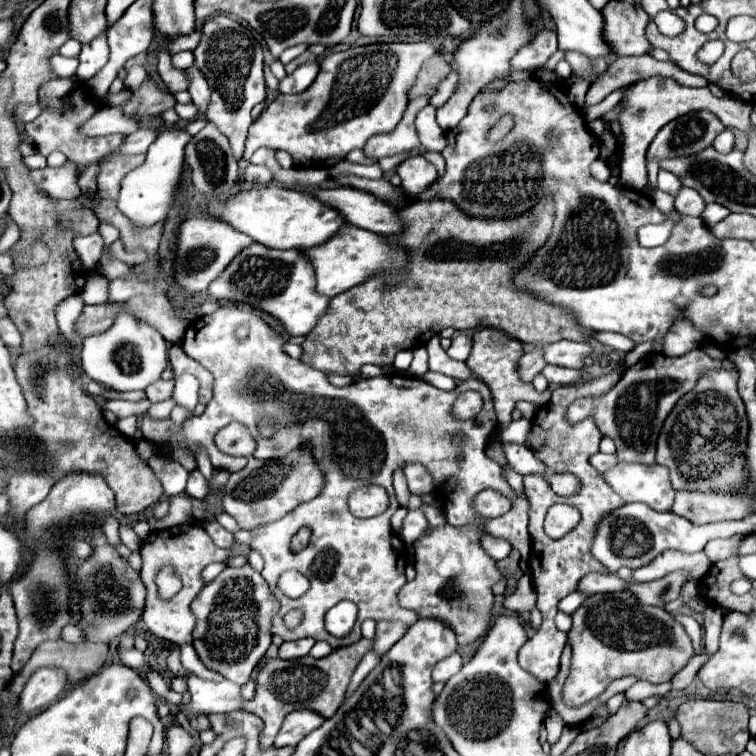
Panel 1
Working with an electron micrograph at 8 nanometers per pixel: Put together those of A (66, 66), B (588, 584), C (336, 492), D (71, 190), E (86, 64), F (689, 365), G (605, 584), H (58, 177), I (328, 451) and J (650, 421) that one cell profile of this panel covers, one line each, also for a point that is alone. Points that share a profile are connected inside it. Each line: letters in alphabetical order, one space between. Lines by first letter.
A
B G
C I
D H
E
F J

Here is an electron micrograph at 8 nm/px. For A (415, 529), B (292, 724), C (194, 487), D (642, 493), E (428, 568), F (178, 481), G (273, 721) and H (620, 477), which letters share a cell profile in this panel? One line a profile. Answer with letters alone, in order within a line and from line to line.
A
B
C
D H
E
F
G

